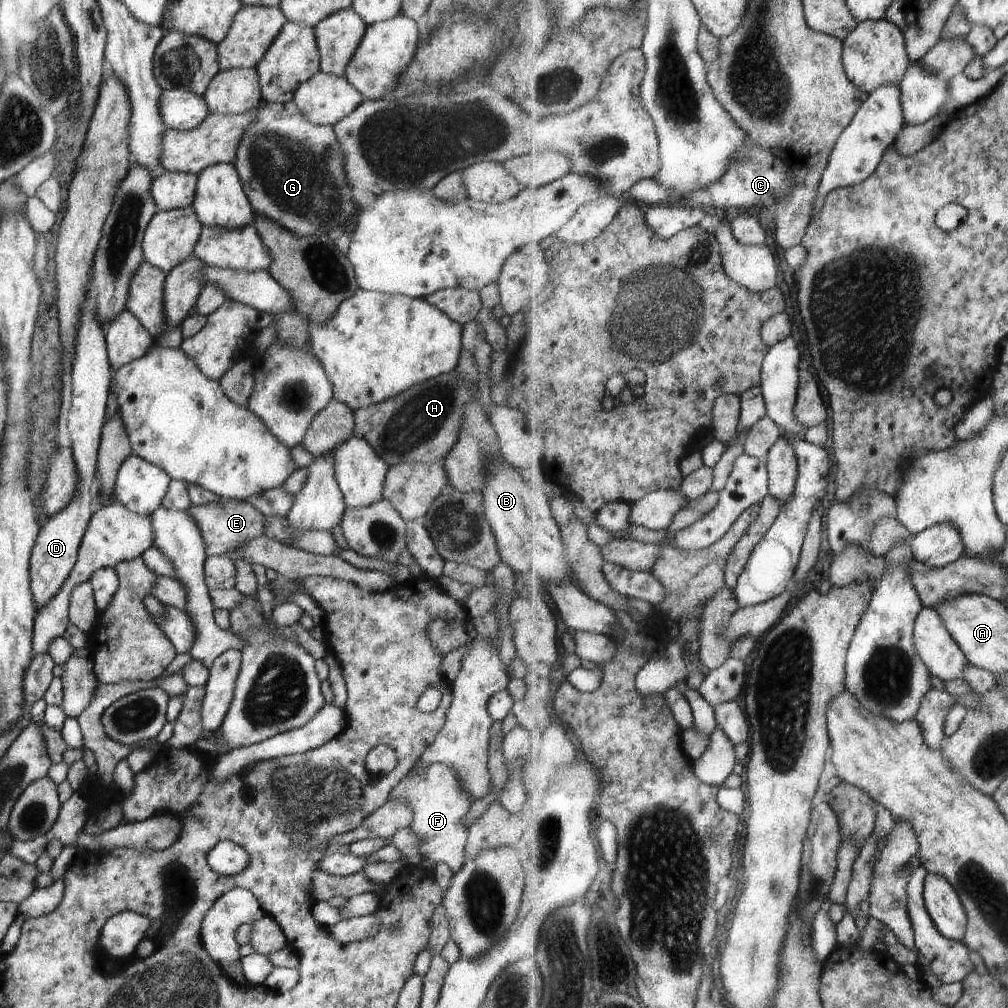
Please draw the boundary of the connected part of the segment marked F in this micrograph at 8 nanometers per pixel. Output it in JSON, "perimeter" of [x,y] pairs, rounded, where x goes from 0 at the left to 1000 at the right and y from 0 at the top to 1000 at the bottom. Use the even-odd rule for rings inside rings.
{"perimeter":[[[430,757],[420,764],[417,762],[412,763],[412,761],[413,759],[411,760],[410,764],[386,787],[386,794],[390,796],[402,797],[407,802],[407,804],[409,804],[410,815],[409,815],[408,821],[418,831],[418,837],[417,837],[417,842],[416,842],[416,846],[418,850],[420,852],[426,851],[427,853],[430,853],[434,856],[438,855],[438,856],[443,857],[448,862],[449,866],[452,866],[459,859],[461,838],[463,835],[463,823],[459,819],[459,813],[462,811],[462,807],[464,807],[464,804],[466,803],[466,800],[468,799],[469,794],[457,782],[457,779],[453,776],[453,773],[451,772],[450,765],[446,761],[444,761],[444,759],[441,759],[439,757]]]}

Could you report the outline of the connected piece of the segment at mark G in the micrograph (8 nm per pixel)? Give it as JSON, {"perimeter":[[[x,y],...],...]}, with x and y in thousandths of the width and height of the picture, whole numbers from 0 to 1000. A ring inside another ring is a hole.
{"perimeter":[[[291,100],[286,102],[264,102],[255,112],[255,117],[245,126],[232,168],[235,170],[243,194],[254,213],[272,218],[296,235],[324,232],[330,225],[343,225],[345,216],[352,216],[355,202],[351,199],[349,187],[340,169],[340,150],[335,144],[330,125],[313,125],[304,120]]]}

